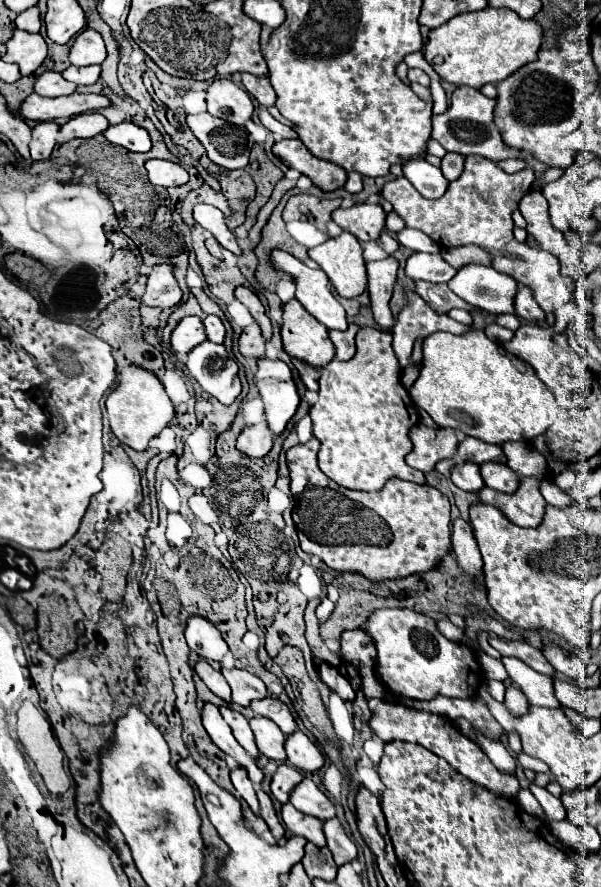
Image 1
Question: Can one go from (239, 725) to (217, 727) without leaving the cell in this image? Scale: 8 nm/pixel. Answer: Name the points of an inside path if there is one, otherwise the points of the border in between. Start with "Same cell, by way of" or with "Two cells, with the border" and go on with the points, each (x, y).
Two cells, with the border (219, 707), (219, 712), (225, 719), (225, 722), (231, 727), (235, 740), (247, 750), (248, 755), (251, 755), (252, 759), (256, 759)

